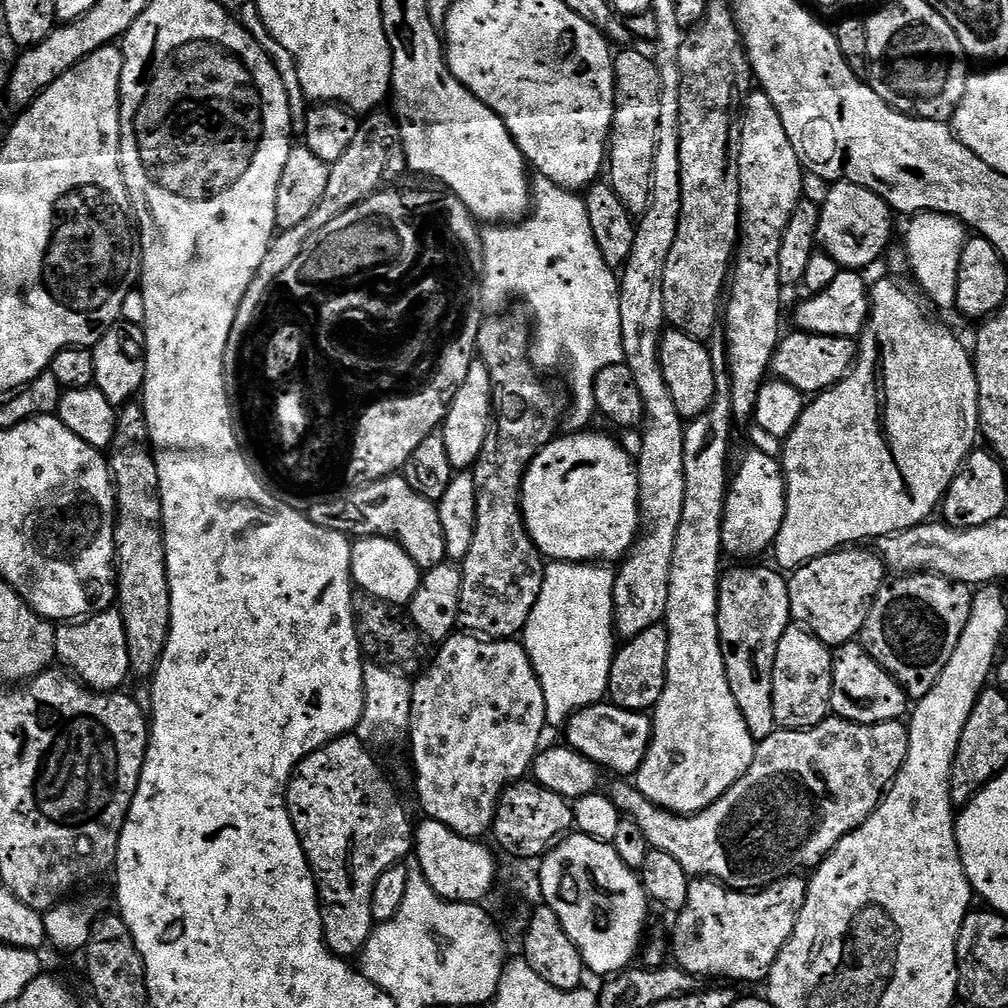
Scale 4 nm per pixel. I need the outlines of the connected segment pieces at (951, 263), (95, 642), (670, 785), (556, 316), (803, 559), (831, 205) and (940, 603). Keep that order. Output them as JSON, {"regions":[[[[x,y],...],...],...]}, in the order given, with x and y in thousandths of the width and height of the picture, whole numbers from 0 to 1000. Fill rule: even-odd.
{"regions":[[[[909,212],[902,218],[905,219],[901,222],[901,231],[897,234],[895,244],[901,252],[904,273],[909,273],[908,281],[912,289],[918,295],[923,294],[933,306],[947,307],[950,264],[958,241],[956,223],[944,214],[932,212]]],[[[117,605],[97,607],[78,617],[63,617],[56,623],[56,655],[83,682],[93,687],[113,687],[124,682],[131,662],[125,641],[125,621]]],[[[707,340],[705,342],[704,348],[706,350],[706,358],[708,359],[708,367],[710,370],[714,371],[711,372],[710,375],[710,395],[706,398],[706,402],[691,417],[686,418],[680,424],[679,427],[679,477],[681,478],[681,486],[679,487],[679,505],[677,506],[677,518],[673,522],[673,534],[669,538],[669,554],[667,555],[667,561],[665,562],[665,585],[663,586],[663,600],[661,601],[661,609],[658,613],[658,618],[661,620],[663,624],[663,636],[665,637],[665,645],[663,646],[663,656],[661,657],[661,665],[663,668],[661,669],[661,681],[657,685],[657,688],[655,689],[655,694],[652,696],[649,705],[646,707],[647,711],[647,735],[645,736],[645,740],[643,741],[643,747],[641,748],[641,752],[637,756],[637,760],[635,763],[632,764],[631,769],[629,771],[629,777],[632,782],[634,782],[635,786],[641,793],[645,796],[649,796],[653,799],[654,802],[662,802],[664,806],[669,806],[672,808],[686,808],[688,806],[694,806],[698,802],[703,802],[709,794],[712,792],[716,792],[716,788],[720,788],[720,784],[724,784],[724,780],[728,780],[728,776],[732,776],[732,772],[736,772],[736,768],[740,768],[740,764],[744,764],[744,756],[748,756],[748,752],[750,751],[750,739],[751,735],[747,734],[746,729],[744,728],[744,724],[740,720],[740,716],[736,712],[736,704],[732,704],[732,696],[728,696],[728,688],[724,685],[724,677],[722,676],[722,670],[720,669],[720,661],[718,660],[718,650],[716,649],[716,641],[714,640],[714,626],[712,625],[712,601],[714,600],[714,572],[716,570],[716,563],[714,563],[714,552],[717,553],[719,551],[719,547],[717,544],[717,536],[716,536],[716,526],[717,526],[717,510],[718,510],[718,499],[721,496],[721,490],[723,486],[723,479],[724,479],[724,464],[722,466],[722,439],[726,437],[726,421],[728,422],[728,414],[726,411],[726,394],[723,392],[722,388],[724,385],[724,378],[721,372],[722,367],[722,354],[720,352],[720,345],[717,340],[710,341]]],[[[532,173],[527,176],[526,186],[528,188],[528,202],[526,213],[515,219],[505,221],[503,224],[484,224],[479,227],[483,239],[483,275],[485,284],[489,291],[496,296],[507,296],[506,294],[517,294],[522,305],[528,309],[526,313],[530,328],[526,333],[526,352],[528,360],[532,362],[537,370],[543,371],[551,365],[561,365],[563,368],[563,381],[567,384],[567,406],[562,409],[562,425],[564,430],[577,429],[584,424],[587,413],[592,412],[591,396],[589,395],[589,379],[591,372],[601,363],[619,360],[619,348],[617,347],[617,312],[615,311],[615,279],[612,271],[603,263],[601,256],[593,248],[593,240],[589,240],[589,228],[585,228],[585,216],[581,212],[581,204],[578,197],[570,189],[554,185],[546,181],[546,177]]],[[[896,277],[873,278],[866,281],[863,286],[863,305],[861,308],[861,322],[851,334],[851,352],[849,361],[835,379],[818,389],[813,390],[810,397],[799,404],[787,429],[777,438],[776,461],[779,482],[782,488],[782,502],[779,517],[775,528],[770,534],[768,549],[769,559],[779,568],[785,569],[797,560],[803,560],[808,554],[818,552],[824,548],[831,548],[834,544],[852,541],[854,538],[868,538],[875,532],[885,532],[889,528],[898,528],[910,524],[912,520],[922,519],[926,515],[925,507],[936,501],[949,476],[953,464],[960,459],[960,453],[969,443],[968,437],[973,436],[972,431],[972,392],[968,378],[968,362],[965,354],[956,346],[956,341],[944,329],[939,329],[933,321],[924,321],[921,318],[921,310],[917,307],[918,299],[914,291],[904,281],[896,282]]],[[[829,181],[813,202],[812,242],[816,253],[837,268],[858,268],[882,249],[887,211],[877,197],[850,183]]],[[[897,569],[889,573],[889,576],[878,574],[865,604],[861,606],[857,623],[851,632],[852,638],[856,639],[867,657],[876,661],[893,678],[902,692],[911,695],[923,688],[923,685],[927,685],[927,677],[931,677],[938,665],[938,657],[942,657],[942,649],[946,649],[946,641],[950,641],[954,625],[958,625],[958,617],[962,617],[965,590],[961,580],[928,569]]]]}

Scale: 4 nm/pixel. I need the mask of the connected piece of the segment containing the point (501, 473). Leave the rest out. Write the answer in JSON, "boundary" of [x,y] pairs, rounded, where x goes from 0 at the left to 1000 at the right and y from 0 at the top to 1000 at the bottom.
{"boundary":[[[530,413],[526,421],[522,421],[524,425],[518,427],[518,421],[512,419],[504,419],[498,427],[498,431],[493,431],[489,428],[485,432],[482,442],[478,446],[478,450],[473,454],[470,461],[470,471],[472,474],[472,525],[470,526],[470,534],[468,535],[466,546],[464,547],[463,554],[458,558],[458,566],[456,568],[456,596],[454,597],[454,613],[452,614],[453,620],[461,628],[471,629],[486,635],[507,635],[515,632],[520,626],[522,617],[526,613],[526,605],[530,605],[530,597],[534,597],[534,589],[538,589],[538,577],[540,576],[540,564],[542,563],[541,553],[536,551],[532,540],[526,534],[524,523],[520,520],[520,510],[516,506],[516,485],[520,483],[520,471],[524,468],[524,462],[528,459],[528,455],[538,447],[544,440],[548,439],[554,432],[554,426],[557,424],[558,419],[544,419],[544,413]]]}

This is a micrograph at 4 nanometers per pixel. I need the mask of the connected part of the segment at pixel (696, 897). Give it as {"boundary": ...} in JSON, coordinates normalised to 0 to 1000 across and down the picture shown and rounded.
{"boundary":[[[787,867],[749,885],[729,885],[726,881],[719,881],[708,873],[688,872],[685,891],[681,891],[681,899],[670,910],[671,918],[667,921],[665,948],[671,959],[681,962],[691,970],[719,968],[722,972],[761,973],[762,964],[768,958],[776,938],[780,938],[780,935],[788,927],[792,907],[800,895],[802,873],[796,870],[797,868]]]}

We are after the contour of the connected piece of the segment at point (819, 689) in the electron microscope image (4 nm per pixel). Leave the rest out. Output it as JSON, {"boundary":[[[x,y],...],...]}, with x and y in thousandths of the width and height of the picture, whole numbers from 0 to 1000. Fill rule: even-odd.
{"boundary":[[[783,621],[778,626],[776,637],[772,637],[766,674],[771,723],[796,726],[822,713],[825,704],[825,648],[826,644],[801,623]]]}

